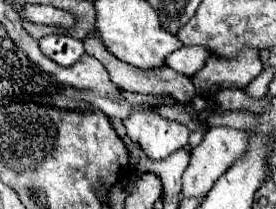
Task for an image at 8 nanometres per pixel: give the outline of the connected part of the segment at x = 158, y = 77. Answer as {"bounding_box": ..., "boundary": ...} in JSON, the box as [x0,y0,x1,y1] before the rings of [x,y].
{"bounding_box":[85,36,193,104],"boundary":[[[87,36],[85,40],[85,52],[95,56],[109,72],[109,78],[123,90],[129,90],[129,92],[139,92],[139,94],[151,94],[151,96],[159,96],[159,94],[169,94],[173,96],[175,100],[179,100],[181,104],[189,104],[191,98],[193,98],[193,84],[191,84],[191,78],[171,70],[169,66],[163,66],[163,68],[157,68],[157,72],[147,72],[147,70],[139,70],[135,66],[129,66],[121,60],[117,60],[113,54],[107,52],[107,48],[101,44],[101,40],[97,36]]]}

